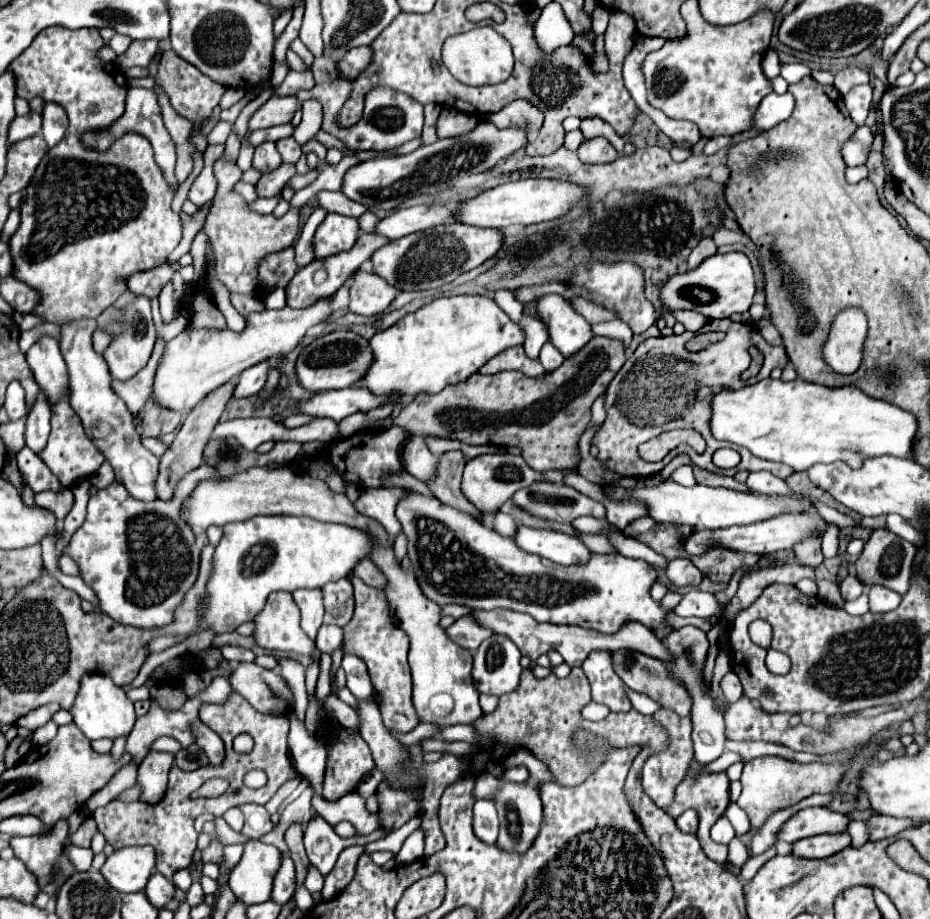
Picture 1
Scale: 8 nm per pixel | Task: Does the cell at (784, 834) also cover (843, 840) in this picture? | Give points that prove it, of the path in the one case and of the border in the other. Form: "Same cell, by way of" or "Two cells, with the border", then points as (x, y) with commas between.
Two cells, with the border (792, 844), (815, 835), (846, 832)

